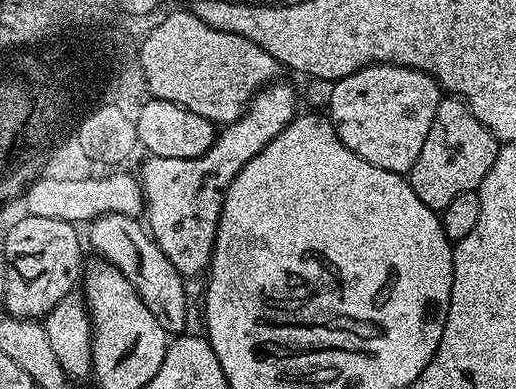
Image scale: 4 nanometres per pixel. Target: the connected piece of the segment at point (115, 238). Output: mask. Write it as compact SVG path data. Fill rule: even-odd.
M107 214L92 221L88 228L88 247L90 244L100 259L115 265L123 274L123 278L131 282L143 306L147 306L147 310L155 314L159 326L163 326L163 330L170 334L184 333L185 323L189 320L189 300L185 297L186 281L181 273L175 270L173 263L161 253L161 248L147 231L146 225L132 216Z

